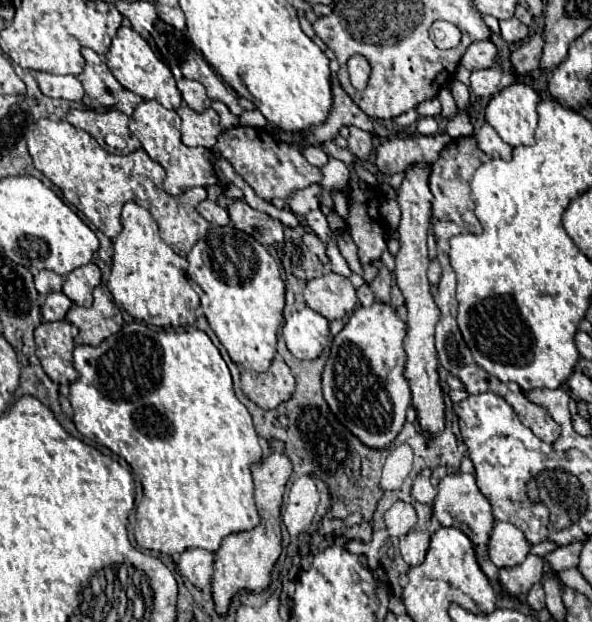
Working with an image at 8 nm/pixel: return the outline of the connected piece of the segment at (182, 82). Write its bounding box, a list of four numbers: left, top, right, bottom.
[178,78,212,112]

